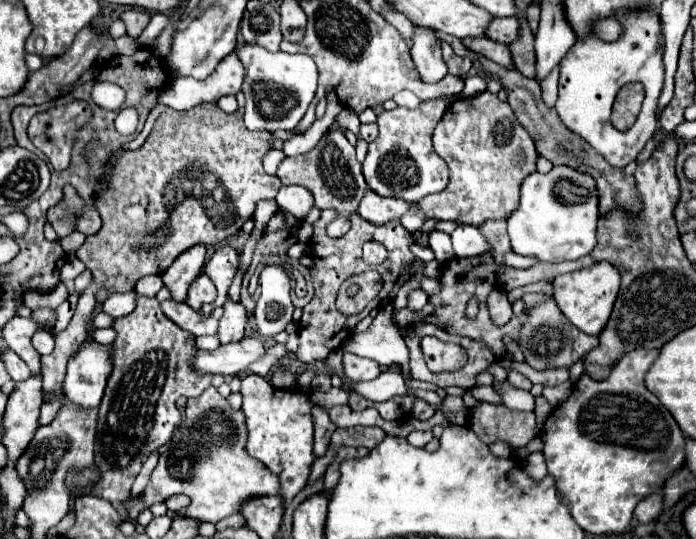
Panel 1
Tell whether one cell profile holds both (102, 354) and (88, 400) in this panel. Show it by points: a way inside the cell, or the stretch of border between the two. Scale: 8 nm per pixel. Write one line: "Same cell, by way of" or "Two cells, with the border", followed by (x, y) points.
Same cell, by way of (96, 390)

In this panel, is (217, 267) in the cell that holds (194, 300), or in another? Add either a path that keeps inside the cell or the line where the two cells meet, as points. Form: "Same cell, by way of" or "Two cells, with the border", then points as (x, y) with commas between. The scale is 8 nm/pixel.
Two cells, with the border (201, 312), (217, 298), (217, 288), (212, 280), (210, 280), (210, 277), (204, 272)

